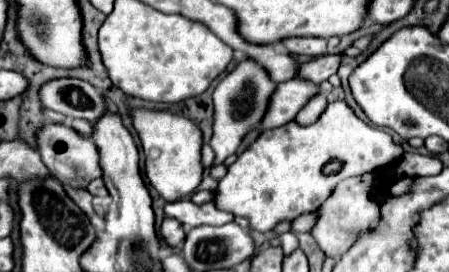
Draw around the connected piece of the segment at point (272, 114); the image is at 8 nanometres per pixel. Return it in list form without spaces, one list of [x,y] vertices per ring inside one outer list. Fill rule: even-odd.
[[[301,77],[279,83],[279,87],[273,95],[273,101],[271,101],[271,109],[267,111],[267,117],[263,117],[263,121],[261,121],[261,129],[267,131],[267,129],[275,129],[277,125],[285,125],[285,123],[293,121],[295,115],[317,93],[321,93],[321,87],[307,79],[301,79]]]

